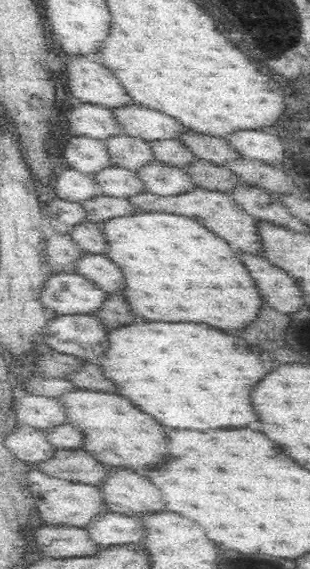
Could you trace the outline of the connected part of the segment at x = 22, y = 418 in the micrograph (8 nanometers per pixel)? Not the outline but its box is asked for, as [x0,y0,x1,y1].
[16,394,71,430]

